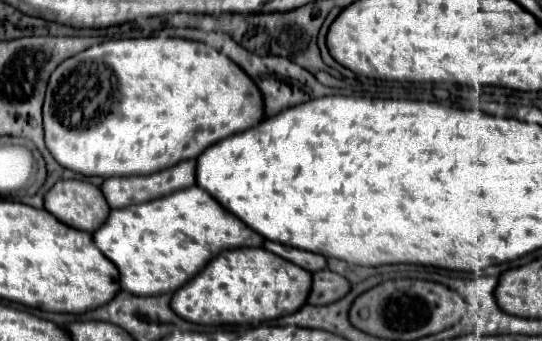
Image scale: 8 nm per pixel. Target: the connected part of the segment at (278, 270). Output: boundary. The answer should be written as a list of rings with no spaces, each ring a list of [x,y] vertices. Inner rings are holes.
[[[235,248],[217,254],[207,266],[173,292],[173,310],[195,324],[257,324],[291,314],[305,304],[311,274],[263,248]]]

